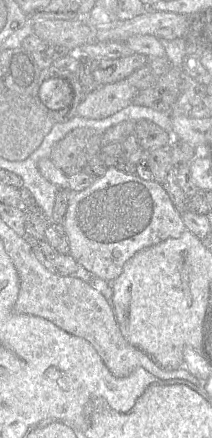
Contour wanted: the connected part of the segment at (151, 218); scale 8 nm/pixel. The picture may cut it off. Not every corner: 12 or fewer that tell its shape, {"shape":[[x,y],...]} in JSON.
{"shape":[[108,167],[71,191],[69,254],[113,282],[186,230],[164,185]]}

